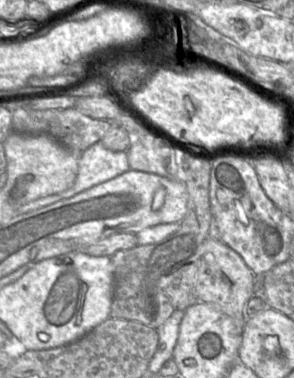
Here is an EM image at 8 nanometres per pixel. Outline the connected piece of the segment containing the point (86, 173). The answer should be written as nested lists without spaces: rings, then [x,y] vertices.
[[[99,141],[79,155],[78,173],[71,188],[59,194],[54,194],[26,204],[20,205],[20,213],[25,214],[33,210],[48,206],[59,200],[73,197],[95,185],[111,180],[131,170],[127,151],[112,151]]]

